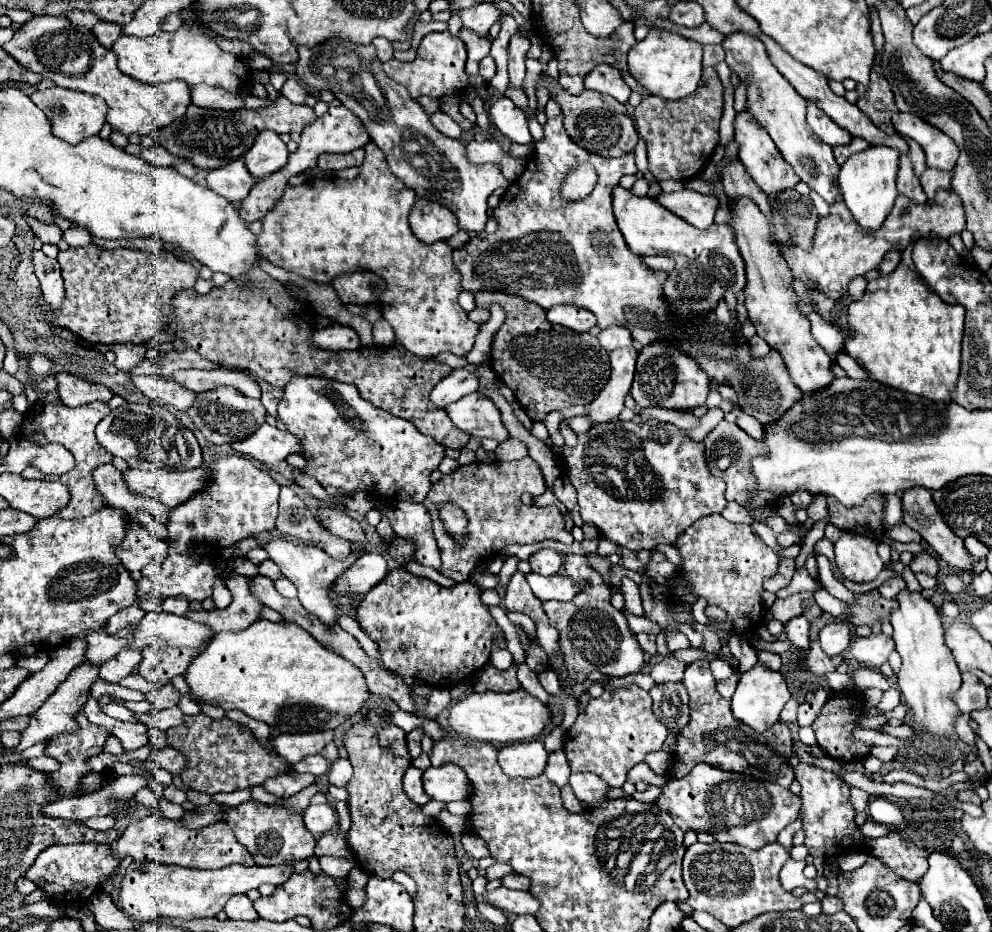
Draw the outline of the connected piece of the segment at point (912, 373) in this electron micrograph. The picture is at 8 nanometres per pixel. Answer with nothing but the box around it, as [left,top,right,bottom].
[846,246,964,402]

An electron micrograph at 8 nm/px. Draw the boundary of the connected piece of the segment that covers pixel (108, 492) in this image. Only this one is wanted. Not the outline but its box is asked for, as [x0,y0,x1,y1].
[94,464,170,524]

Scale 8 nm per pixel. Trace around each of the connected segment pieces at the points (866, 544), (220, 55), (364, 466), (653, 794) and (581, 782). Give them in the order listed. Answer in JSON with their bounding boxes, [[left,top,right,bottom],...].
[[836,532,884,584],[112,26,248,94],[278,376,444,502],[632,786,662,802],[570,772,610,808]]

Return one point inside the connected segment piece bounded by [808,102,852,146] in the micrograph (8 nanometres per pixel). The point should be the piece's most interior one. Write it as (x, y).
(824, 128)

